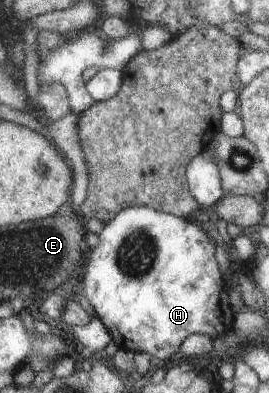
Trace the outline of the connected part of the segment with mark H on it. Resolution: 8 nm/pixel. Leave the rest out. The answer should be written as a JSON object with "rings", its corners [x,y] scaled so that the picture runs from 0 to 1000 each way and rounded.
{"rings":[[[476,527],[465,537],[450,537],[442,547],[428,547],[428,557],[413,557],[387,573],[368,593],[368,623],[353,634],[338,634],[331,669],[316,695],[309,695],[309,753],[331,763],[357,796],[357,807],[390,827],[405,852],[454,896],[532,896],[595,913],[599,926],[636,903],[651,903],[665,893],[680,868],[714,850],[770,852],[784,865],[807,863],[814,852],[836,852],[859,832],[859,807],[866,796],[851,791],[851,766],[844,766],[844,735],[836,735],[836,715],[829,700],[814,690],[807,659],[799,659],[799,628],[784,618],[784,608],[770,603],[747,575],[725,567],[688,562],[673,550],[651,550],[639,542],[602,539],[595,532],[554,527]]]}

